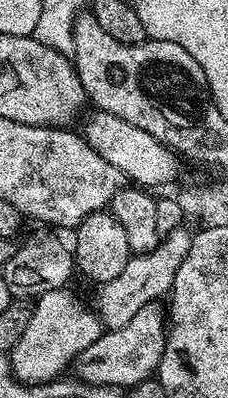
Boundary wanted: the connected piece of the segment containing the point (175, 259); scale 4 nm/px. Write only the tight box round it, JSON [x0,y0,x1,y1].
[95,227,193,330]

